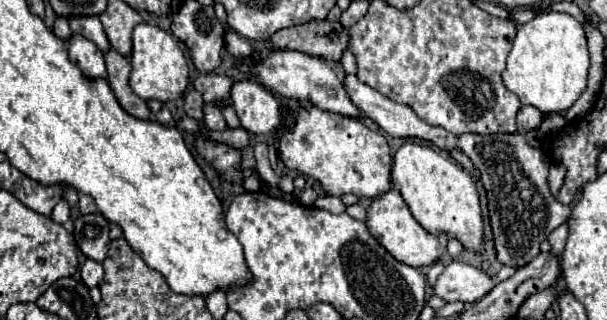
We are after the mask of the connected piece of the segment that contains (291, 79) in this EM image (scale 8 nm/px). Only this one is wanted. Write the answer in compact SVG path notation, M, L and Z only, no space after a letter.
M274 50L268 58L264 58L262 62L258 62L256 66L242 66L244 72L252 72L260 84L276 90L278 94L298 100L302 104L312 104L320 110L328 110L328 112L336 112L342 116L352 116L352 118L362 118L362 112L358 112L358 108L352 104L350 96L344 90L344 84L338 80L338 76L334 74L334 70L324 64L322 58L314 58L314 56L306 56L302 52L294 52L294 50Z

